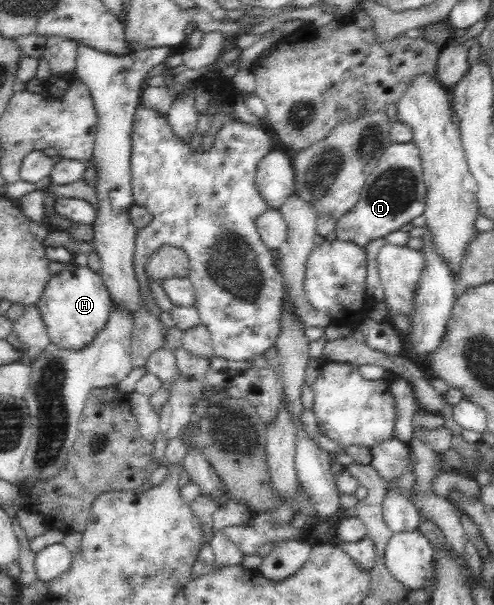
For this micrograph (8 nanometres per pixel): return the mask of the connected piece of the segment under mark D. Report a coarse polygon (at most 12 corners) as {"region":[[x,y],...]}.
{"region":[[392,143],[337,240],[366,249],[422,216],[418,145]]}

